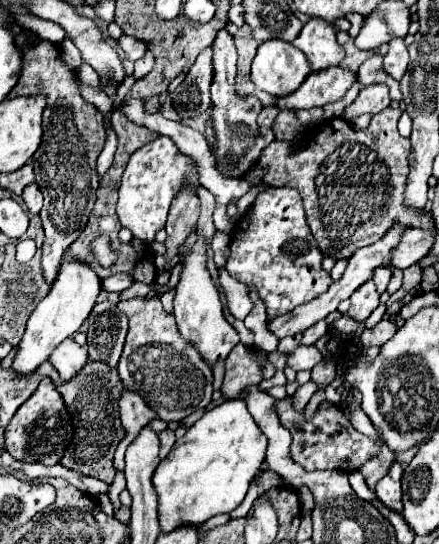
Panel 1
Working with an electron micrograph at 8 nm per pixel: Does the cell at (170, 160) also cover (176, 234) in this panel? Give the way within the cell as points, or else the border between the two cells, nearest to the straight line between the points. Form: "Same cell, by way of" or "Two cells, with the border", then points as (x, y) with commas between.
Two cells, with the border (164, 228), (165, 224), (167, 223), (169, 208), (172, 206), (173, 198), (176, 198), (176, 195), (180, 193), (180, 191), (184, 188), (196, 190)

